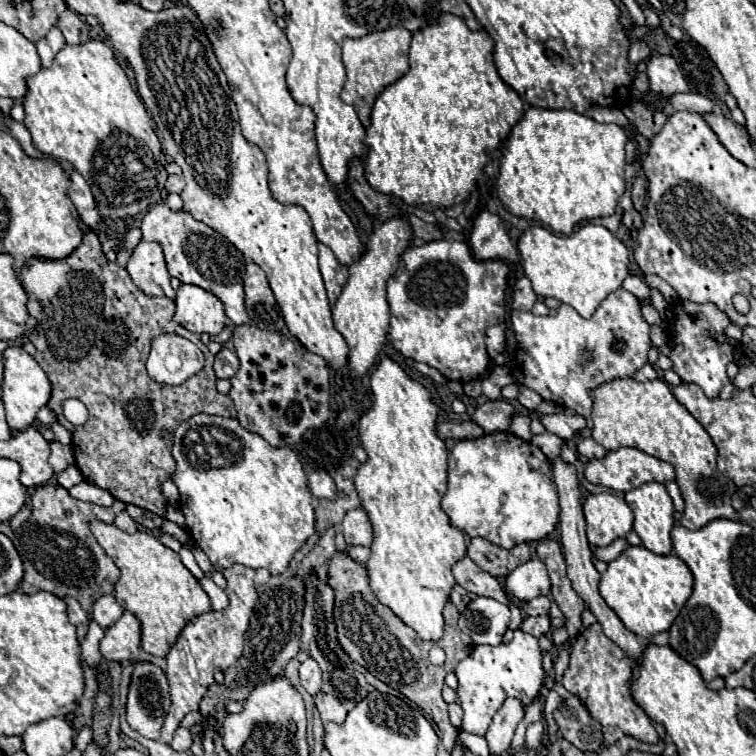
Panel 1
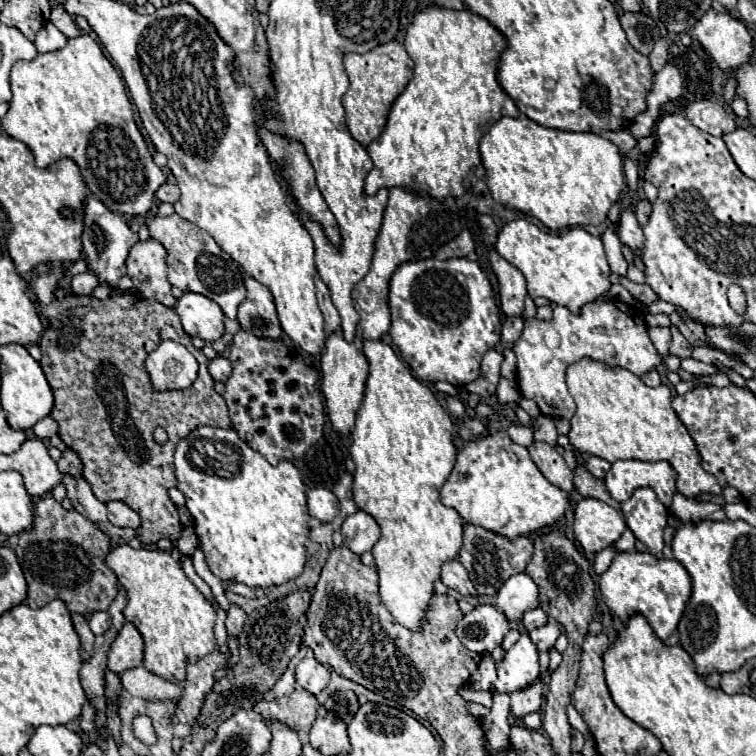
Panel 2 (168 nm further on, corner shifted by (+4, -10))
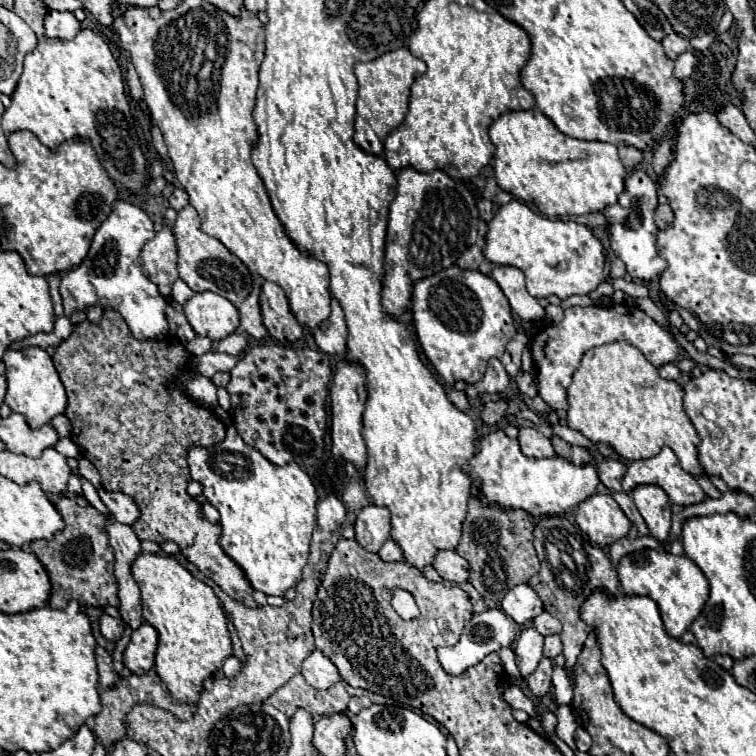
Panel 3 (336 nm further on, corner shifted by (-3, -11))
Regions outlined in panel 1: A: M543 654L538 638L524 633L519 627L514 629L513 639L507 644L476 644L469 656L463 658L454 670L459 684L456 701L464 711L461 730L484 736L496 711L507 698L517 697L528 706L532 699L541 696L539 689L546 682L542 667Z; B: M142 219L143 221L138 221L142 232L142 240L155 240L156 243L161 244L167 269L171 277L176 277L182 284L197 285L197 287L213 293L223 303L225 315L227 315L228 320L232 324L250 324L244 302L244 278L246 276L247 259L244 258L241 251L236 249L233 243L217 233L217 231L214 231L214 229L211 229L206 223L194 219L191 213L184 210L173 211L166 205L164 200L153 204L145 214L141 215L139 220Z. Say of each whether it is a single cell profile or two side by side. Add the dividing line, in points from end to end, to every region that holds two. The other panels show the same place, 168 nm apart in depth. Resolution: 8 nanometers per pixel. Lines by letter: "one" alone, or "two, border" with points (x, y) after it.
A: one
B: one

